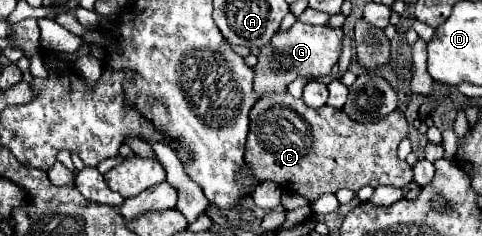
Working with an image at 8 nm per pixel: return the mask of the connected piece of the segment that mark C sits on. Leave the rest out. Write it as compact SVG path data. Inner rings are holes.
M290 92L266 94L250 112L250 134L246 142L246 164L254 168L258 182L272 180L280 188L292 188L308 202L326 192L348 188L358 192L362 186L382 184L404 188L412 182L412 166L396 156L398 142L408 134L408 122L400 110L390 116L362 124L350 120L332 106L310 108Z

